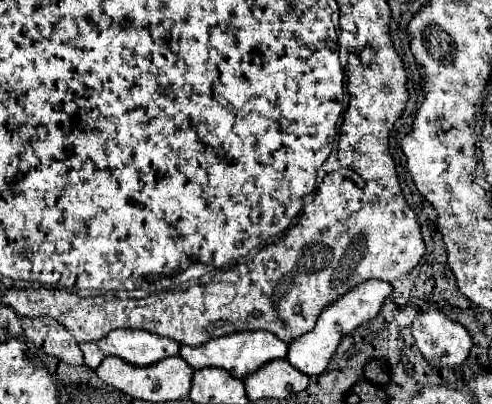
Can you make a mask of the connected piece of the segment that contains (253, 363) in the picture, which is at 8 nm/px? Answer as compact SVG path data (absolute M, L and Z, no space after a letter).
M236 331L234 335L222 335L218 339L208 339L200 347L180 345L180 357L190 367L194 367L194 369L220 367L220 369L226 369L236 379L242 379L244 375L256 371L260 365L264 365L272 359L284 359L286 353L288 353L288 345L282 343L276 335L270 335L266 331Z

